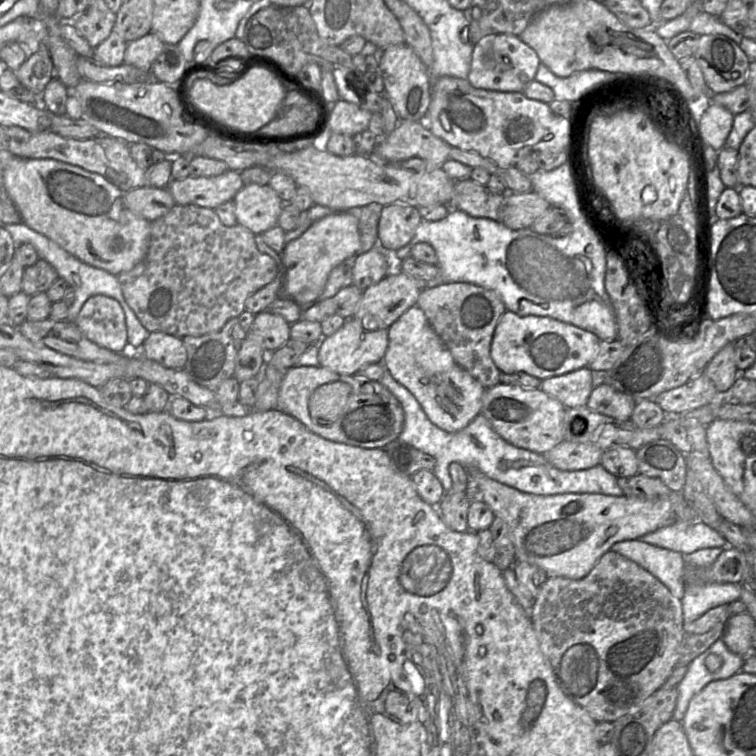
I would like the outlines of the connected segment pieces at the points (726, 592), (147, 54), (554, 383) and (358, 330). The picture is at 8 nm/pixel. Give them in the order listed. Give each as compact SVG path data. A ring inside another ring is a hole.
M741 583L686 584L681 600L684 624L698 619L710 609L739 600L741 587Z
M153 32L128 43L124 63L150 72L153 62L160 55L165 43Z
M589 367L542 380L540 389L559 400L566 408L586 406L593 389Z
M351 317L333 335L318 344L318 360L322 367L341 375L354 376L362 367L382 363L388 346L388 330L376 329Z

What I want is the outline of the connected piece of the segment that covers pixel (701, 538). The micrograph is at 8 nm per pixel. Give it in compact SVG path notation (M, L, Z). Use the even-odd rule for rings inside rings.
M676 521L640 538L654 546L677 551L682 555L691 554L705 548L723 548L728 546L726 539L716 530L701 521Z

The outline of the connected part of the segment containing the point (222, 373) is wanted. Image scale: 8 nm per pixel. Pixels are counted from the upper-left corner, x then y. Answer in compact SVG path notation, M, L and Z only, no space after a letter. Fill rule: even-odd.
M231 318L221 330L203 336L185 336L181 340L187 351L183 369L199 385L216 391L220 384L234 376L236 358L248 332L240 326L238 318Z

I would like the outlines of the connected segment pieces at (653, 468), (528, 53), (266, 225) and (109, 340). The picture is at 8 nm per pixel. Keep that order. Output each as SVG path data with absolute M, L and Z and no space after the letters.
M660 438L634 451L637 457L637 474L659 479L673 491L683 490L688 469L686 454L670 441Z
M492 34L474 45L467 80L477 89L499 92L523 92L535 75L540 59L529 45L513 34Z
M268 184L244 185L232 201L237 223L255 235L276 226L283 208L283 201Z
M91 296L81 308L75 324L96 345L116 353L129 352L125 314L114 298Z

